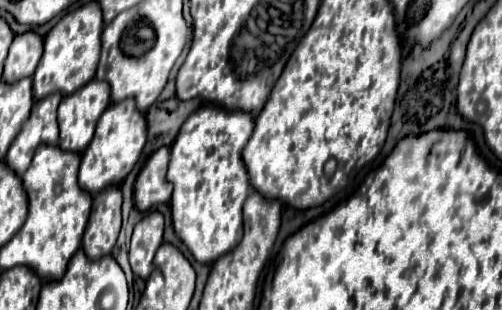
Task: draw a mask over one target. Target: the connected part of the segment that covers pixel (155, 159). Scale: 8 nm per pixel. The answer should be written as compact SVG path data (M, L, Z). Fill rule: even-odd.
M160 147L142 165L134 183L134 205L140 211L150 211L152 207L170 201L172 183L168 183L166 179L168 161L170 161L170 149Z

